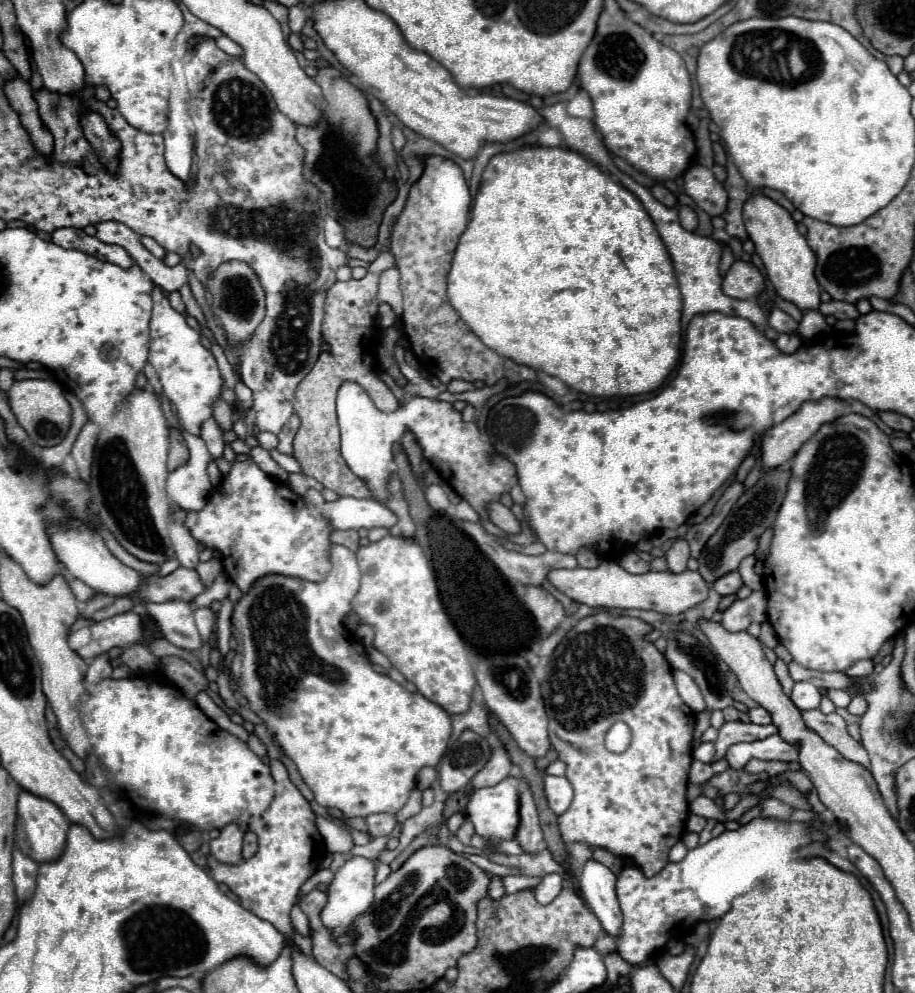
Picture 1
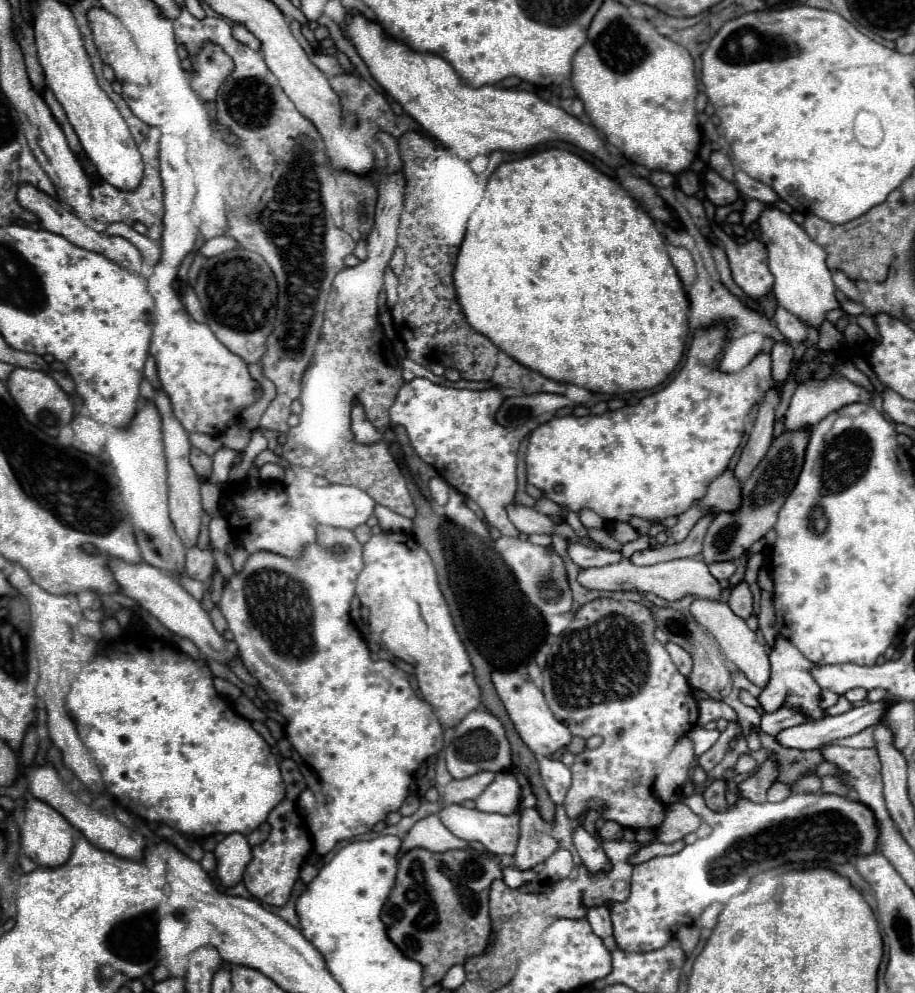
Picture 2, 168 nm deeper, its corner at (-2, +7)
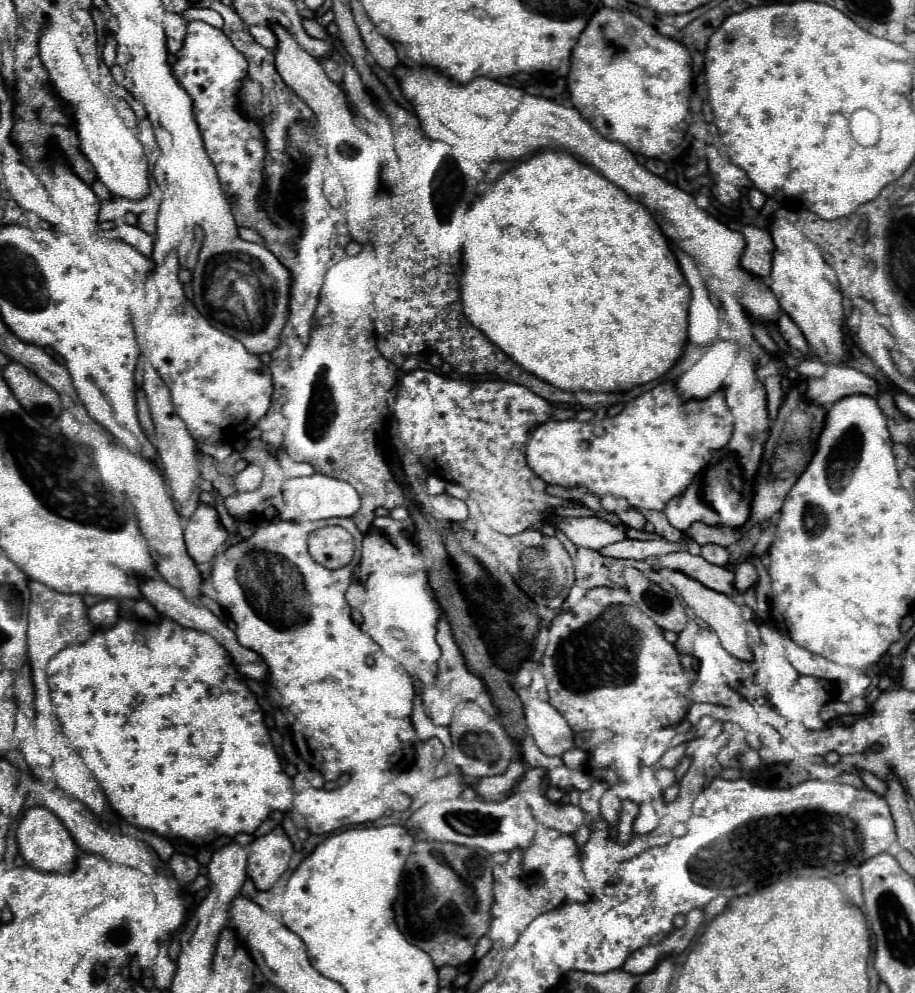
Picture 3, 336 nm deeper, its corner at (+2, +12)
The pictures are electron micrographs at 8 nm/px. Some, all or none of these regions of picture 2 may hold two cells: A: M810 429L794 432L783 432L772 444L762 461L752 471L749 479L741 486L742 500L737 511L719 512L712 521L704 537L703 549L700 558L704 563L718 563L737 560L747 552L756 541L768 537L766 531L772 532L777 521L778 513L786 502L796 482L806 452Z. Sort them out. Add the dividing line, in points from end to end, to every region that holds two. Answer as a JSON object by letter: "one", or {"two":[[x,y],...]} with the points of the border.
{"A":"one"}

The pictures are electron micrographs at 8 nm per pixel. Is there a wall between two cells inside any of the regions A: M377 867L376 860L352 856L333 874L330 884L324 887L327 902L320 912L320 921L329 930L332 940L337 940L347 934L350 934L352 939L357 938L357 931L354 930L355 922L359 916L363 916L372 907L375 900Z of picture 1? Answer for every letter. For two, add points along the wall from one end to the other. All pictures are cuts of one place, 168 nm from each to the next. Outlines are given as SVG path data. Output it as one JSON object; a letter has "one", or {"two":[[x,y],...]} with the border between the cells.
{"A":"one"}

